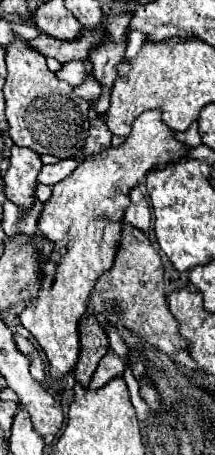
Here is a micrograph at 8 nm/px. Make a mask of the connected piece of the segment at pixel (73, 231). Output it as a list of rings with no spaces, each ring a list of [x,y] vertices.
[[[147,110],[133,122],[133,130],[125,144],[103,150],[103,154],[81,162],[71,176],[53,186],[53,194],[45,202],[45,208],[39,216],[39,232],[43,238],[49,238],[55,244],[55,250],[41,266],[43,284],[39,298],[31,300],[19,316],[21,324],[37,338],[39,346],[47,354],[49,376],[53,380],[63,378],[75,368],[75,380],[85,388],[89,386],[91,376],[109,350],[109,340],[97,318],[87,314],[87,302],[97,278],[113,266],[115,246],[119,244],[121,236],[119,218],[123,218],[127,208],[127,194],[133,186],[139,184],[141,176],[147,176],[157,166],[165,166],[169,160],[181,158],[185,150],[187,146],[177,142],[173,138],[173,130],[161,122],[159,110]]]

